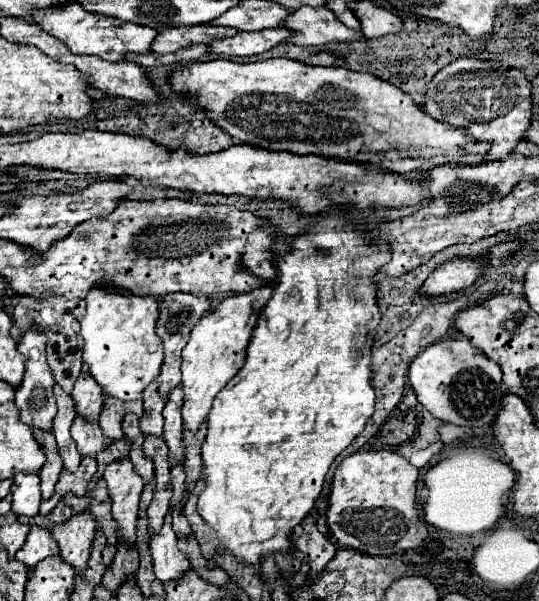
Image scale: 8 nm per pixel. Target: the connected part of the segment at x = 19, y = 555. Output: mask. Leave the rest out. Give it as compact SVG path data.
M32 526L28 540L26 540L26 546L22 546L16 552L16 560L26 564L30 570L34 570L36 564L42 562L44 558L58 556L58 554L60 554L60 550L58 550L58 544L54 542L50 530L42 530L38 526Z

